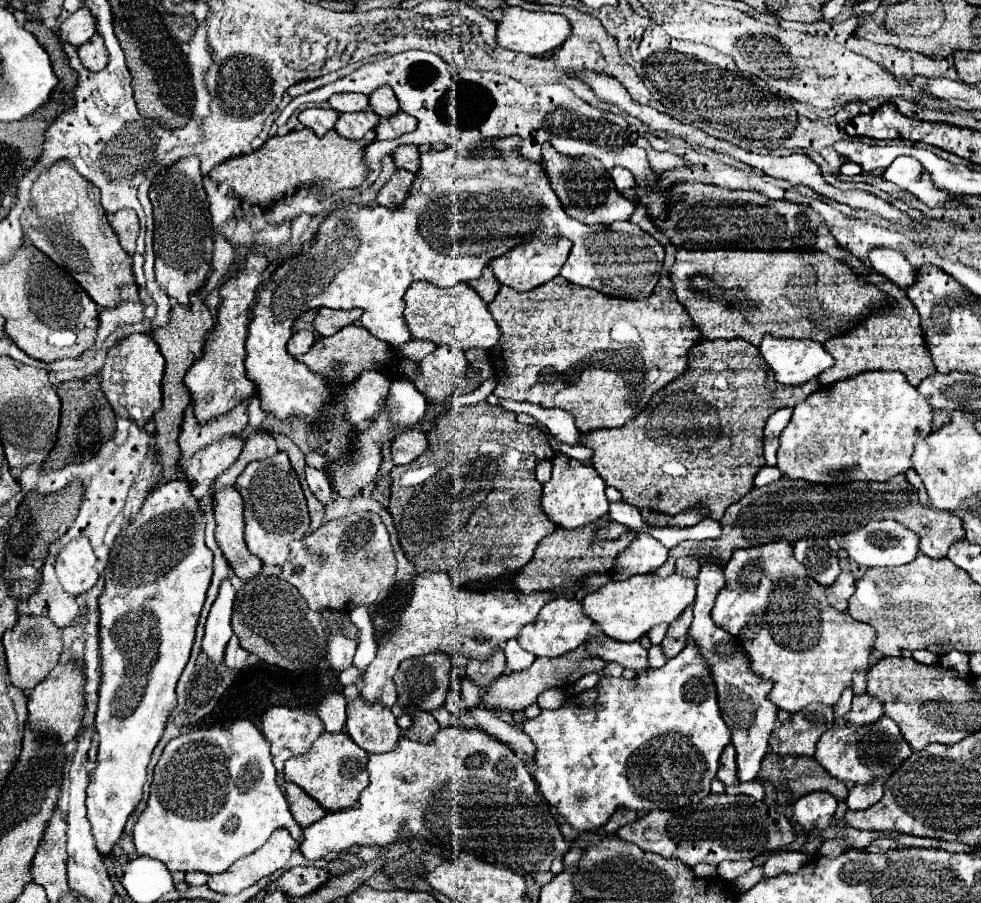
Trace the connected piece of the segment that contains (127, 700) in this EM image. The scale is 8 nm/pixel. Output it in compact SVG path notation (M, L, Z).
M182 480L160 482L144 500L142 508L120 532L110 550L108 566L104 570L104 592L98 598L100 610L100 664L102 680L98 690L96 732L100 734L96 768L90 774L86 790L88 820L96 848L102 856L112 852L114 844L124 832L128 816L142 800L142 786L146 782L146 766L162 738L166 720L176 708L176 682L190 658L194 644L194 630L212 578L212 552L204 544L204 512L192 496L192 488Z

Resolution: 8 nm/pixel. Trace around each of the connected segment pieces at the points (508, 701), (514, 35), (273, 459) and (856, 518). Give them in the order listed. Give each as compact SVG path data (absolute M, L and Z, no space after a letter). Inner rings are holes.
M588 642L582 644L580 648L576 648L576 652L568 652L564 656L558 658L536 658L536 662L522 670L522 672L512 672L510 676L500 676L496 682L490 684L490 692L486 698L480 700L480 704L484 706L492 706L492 708L502 708L506 712L522 712L526 710L530 704L536 702L536 698L550 688L564 688L572 682L576 682L578 678L582 678L584 674L600 674L602 668L606 666L606 662L600 656L594 656L588 652Z
M504 6L502 10L502 20L498 22L498 32L496 32L496 42L502 48L522 52L528 56L544 56L546 52L556 50L570 32L570 24L566 16L562 14L552 14L552 12L528 12L524 8L512 8Z
M278 452L266 460L248 464L234 488L244 498L244 540L248 550L264 564L284 564L290 554L290 542L304 538L310 526L306 498L288 456Z
M896 474L888 482L846 482L846 484L814 484L806 480L792 480L780 478L768 486L752 488L748 496L732 504L724 518L722 526L724 532L718 540L684 540L669 551L667 561L654 573L667 577L675 572L675 562L680 557L696 556L696 552L716 552L720 562L732 556L736 548L758 546L764 542L778 542L778 540L800 540L808 536L838 536L848 534L850 530L868 524L872 520L892 518L904 528L912 530L920 538L920 552L930 558L944 558L948 548L956 540L964 540L964 526L962 520L954 512L934 510L930 506L922 506L918 502L918 490L906 480L906 474ZM730 524L730 528L726 528Z

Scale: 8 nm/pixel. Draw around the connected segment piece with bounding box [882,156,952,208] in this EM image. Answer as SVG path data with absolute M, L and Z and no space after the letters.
M898 156L896 162L884 170L882 178L912 192L930 208L944 206L948 200L952 200L952 196L946 192L936 192L936 188L932 188L932 180L928 180L928 174L924 168L920 168L920 162L912 160L910 156Z

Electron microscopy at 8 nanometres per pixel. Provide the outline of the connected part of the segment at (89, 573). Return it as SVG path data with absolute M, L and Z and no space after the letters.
M74 538L58 552L56 574L64 590L72 596L88 592L98 582L96 556L88 538Z

